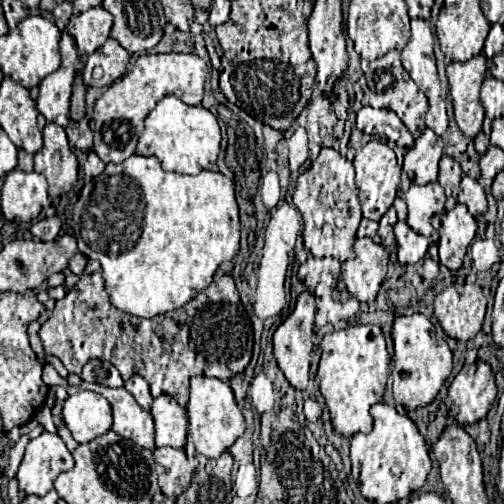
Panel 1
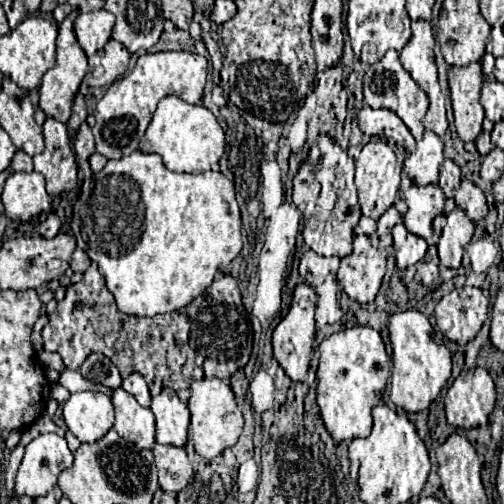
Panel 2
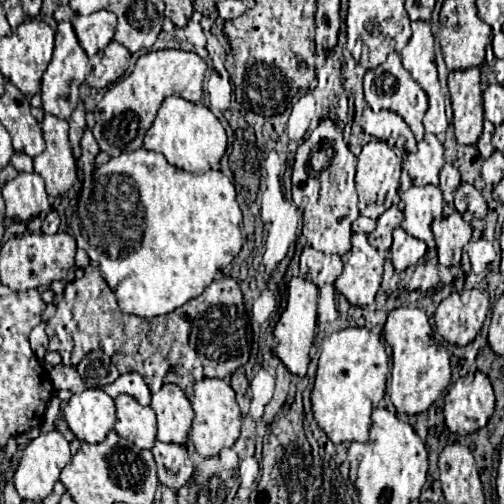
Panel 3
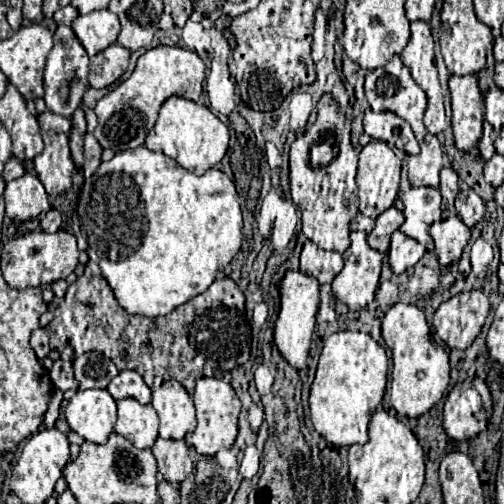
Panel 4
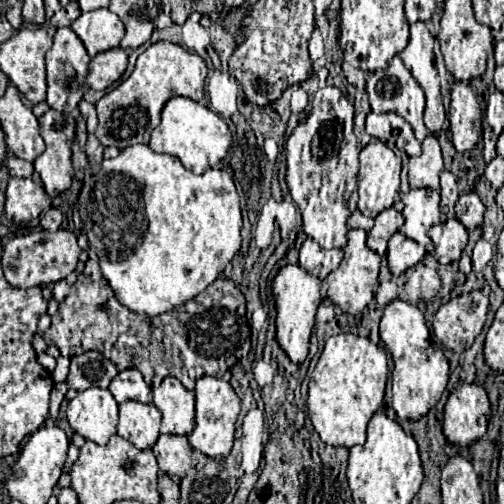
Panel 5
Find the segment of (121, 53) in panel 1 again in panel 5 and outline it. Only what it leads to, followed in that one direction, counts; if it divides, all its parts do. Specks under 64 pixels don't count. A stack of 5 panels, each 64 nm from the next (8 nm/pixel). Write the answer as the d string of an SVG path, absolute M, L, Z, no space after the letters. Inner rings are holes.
M110 48L90 60L86 82L94 90L104 90L114 84L128 66L128 52L124 48Z

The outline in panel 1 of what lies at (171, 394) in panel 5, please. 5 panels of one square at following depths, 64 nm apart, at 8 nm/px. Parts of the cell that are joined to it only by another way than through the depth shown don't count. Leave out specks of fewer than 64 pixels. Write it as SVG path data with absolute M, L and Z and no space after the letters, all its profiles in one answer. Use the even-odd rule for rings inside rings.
M160 396L152 404L152 416L156 426L156 446L172 446L184 448L186 444L186 410L178 406L178 402L170 396Z

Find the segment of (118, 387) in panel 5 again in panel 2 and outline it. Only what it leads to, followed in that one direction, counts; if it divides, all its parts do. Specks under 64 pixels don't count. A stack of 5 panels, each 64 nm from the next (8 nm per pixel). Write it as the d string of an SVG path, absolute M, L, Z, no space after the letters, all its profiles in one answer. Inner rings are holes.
M130 374L128 378L122 380L122 388L126 392L130 392L140 406L148 408L150 406L150 390L148 390L148 384L146 380L140 376L140 374Z

